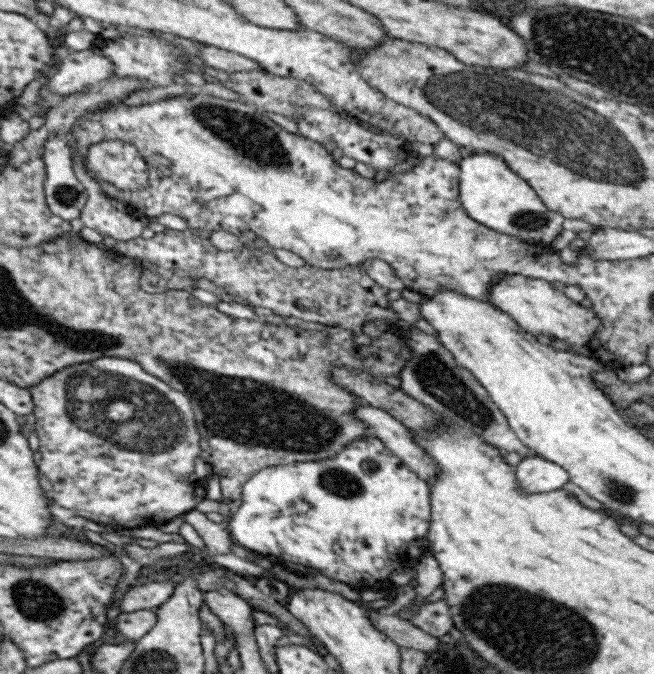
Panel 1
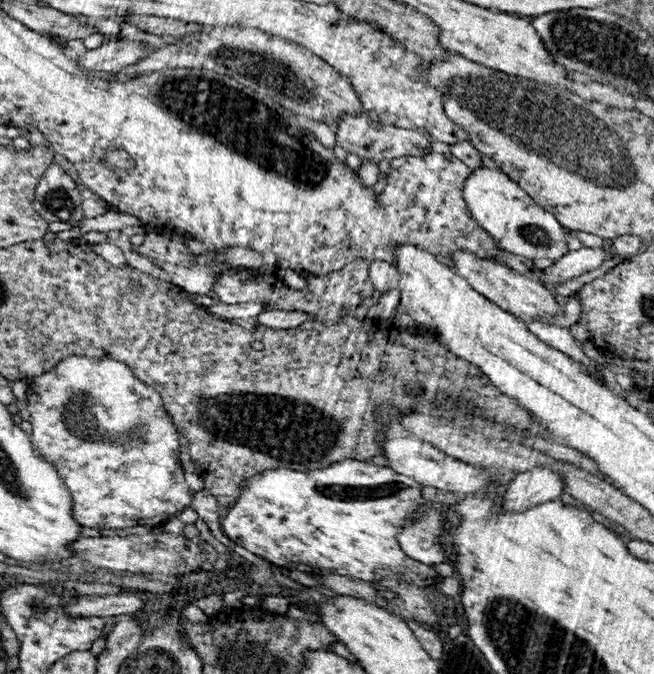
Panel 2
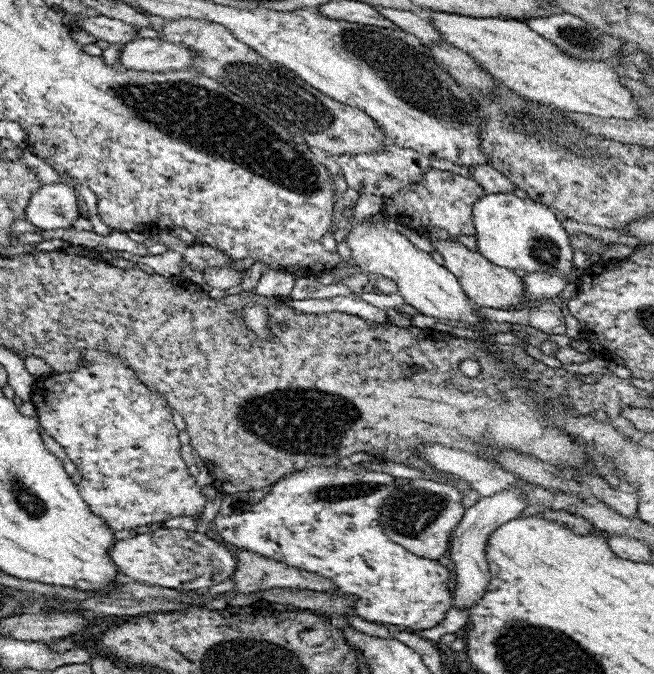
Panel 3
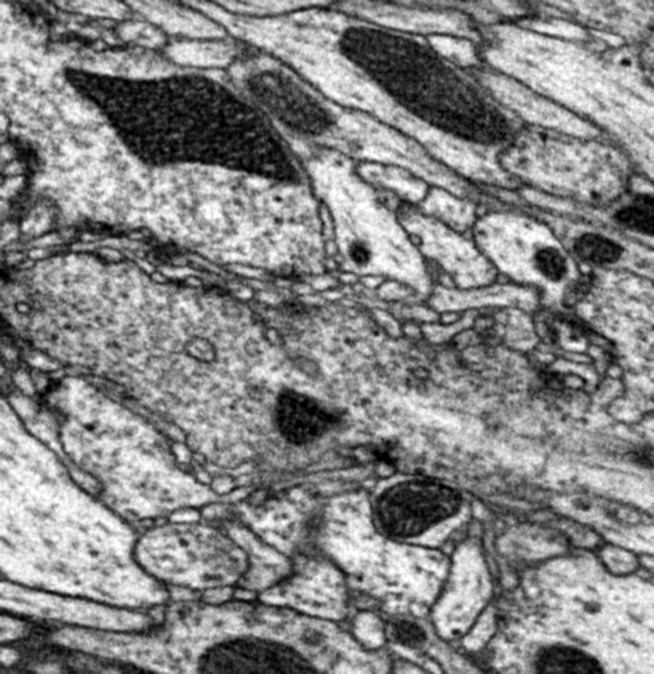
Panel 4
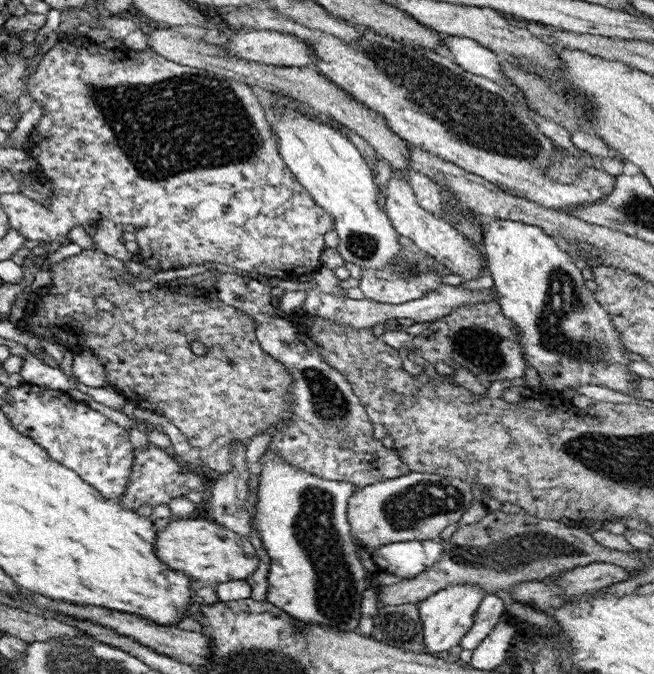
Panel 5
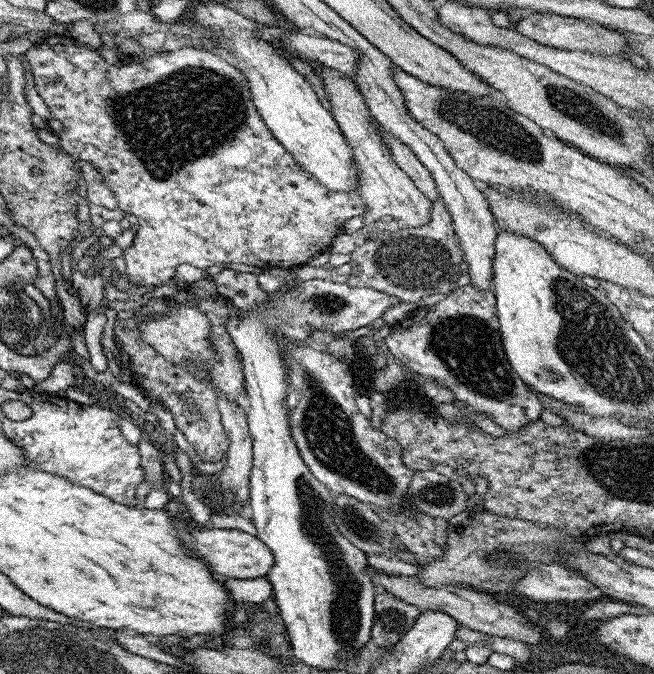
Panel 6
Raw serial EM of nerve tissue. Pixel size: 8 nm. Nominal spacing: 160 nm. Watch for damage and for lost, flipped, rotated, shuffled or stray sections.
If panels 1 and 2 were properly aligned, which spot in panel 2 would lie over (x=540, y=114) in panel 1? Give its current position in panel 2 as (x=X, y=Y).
(x=542, y=111)

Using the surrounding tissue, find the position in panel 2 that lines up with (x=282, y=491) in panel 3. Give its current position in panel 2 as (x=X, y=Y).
(x=276, y=491)

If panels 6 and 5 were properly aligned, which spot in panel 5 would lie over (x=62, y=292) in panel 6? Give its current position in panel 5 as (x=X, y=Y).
(x=51, y=298)

